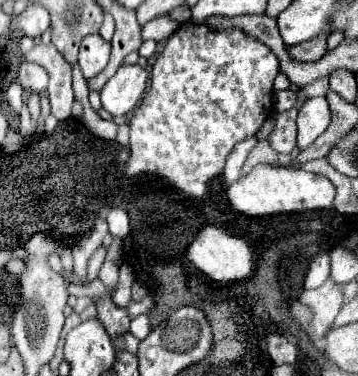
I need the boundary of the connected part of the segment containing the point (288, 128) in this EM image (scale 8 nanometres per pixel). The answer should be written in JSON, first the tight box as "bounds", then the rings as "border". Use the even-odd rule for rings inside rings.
{"bounds":[267,90,307,154],"border":[[[299,90],[297,92],[297,102],[291,110],[285,110],[285,112],[277,112],[277,124],[275,124],[275,130],[273,134],[267,138],[269,144],[273,146],[273,150],[281,152],[281,154],[289,154],[293,148],[295,148],[295,136],[297,136],[297,128],[295,128],[295,118],[297,118],[297,112],[299,108],[303,106],[303,102],[307,100],[305,92]]]}

